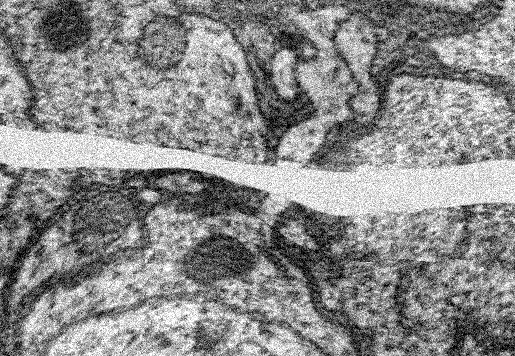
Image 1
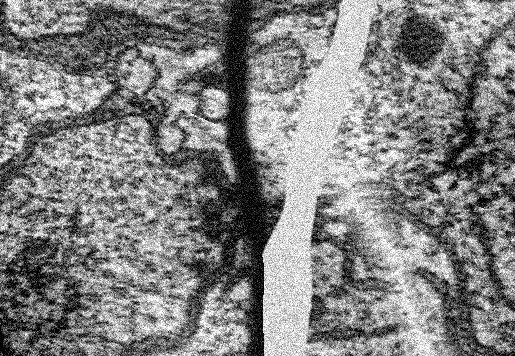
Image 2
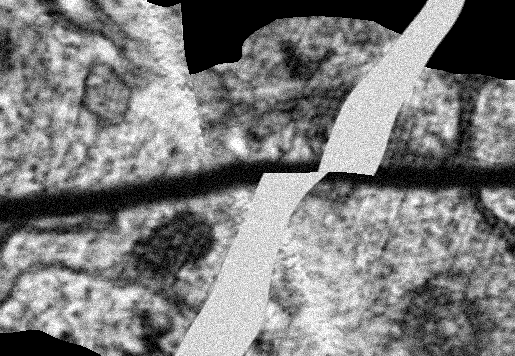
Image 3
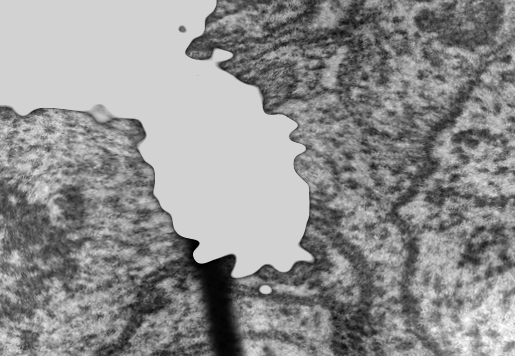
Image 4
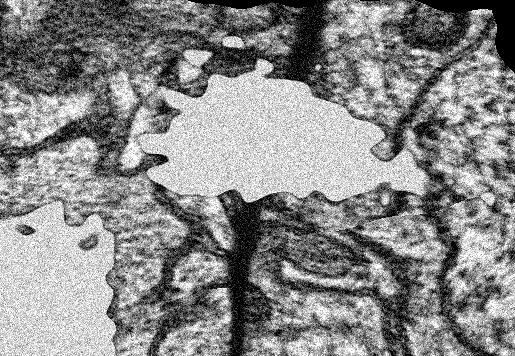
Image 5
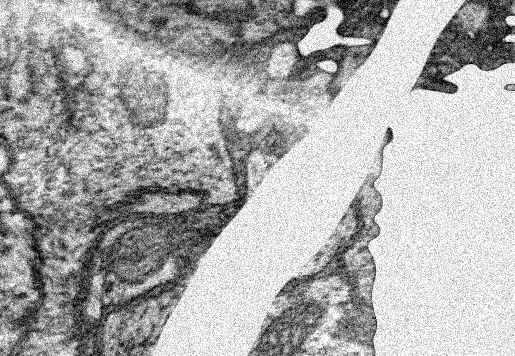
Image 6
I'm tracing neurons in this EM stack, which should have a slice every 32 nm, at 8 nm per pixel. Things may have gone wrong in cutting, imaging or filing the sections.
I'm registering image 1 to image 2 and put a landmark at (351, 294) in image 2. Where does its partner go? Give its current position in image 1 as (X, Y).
(146, 261)

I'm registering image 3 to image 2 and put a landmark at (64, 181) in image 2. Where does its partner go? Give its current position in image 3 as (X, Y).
(443, 235)

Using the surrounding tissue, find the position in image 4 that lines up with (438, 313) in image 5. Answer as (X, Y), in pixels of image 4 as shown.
(404, 323)

